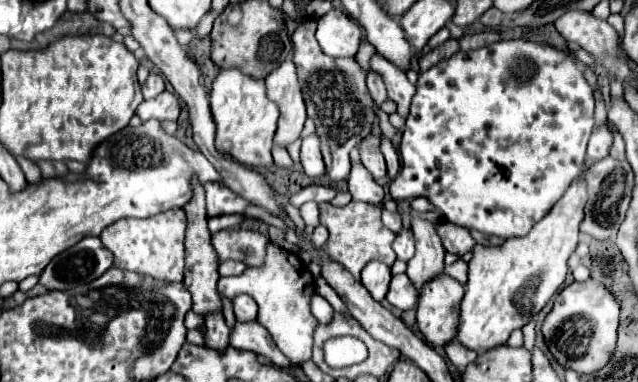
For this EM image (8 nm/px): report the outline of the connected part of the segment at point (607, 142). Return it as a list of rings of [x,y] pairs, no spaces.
[[[596,126],[592,136],[590,136],[590,142],[588,142],[588,160],[596,162],[596,160],[602,160],[610,154],[610,148],[612,148],[612,134],[606,126]]]

